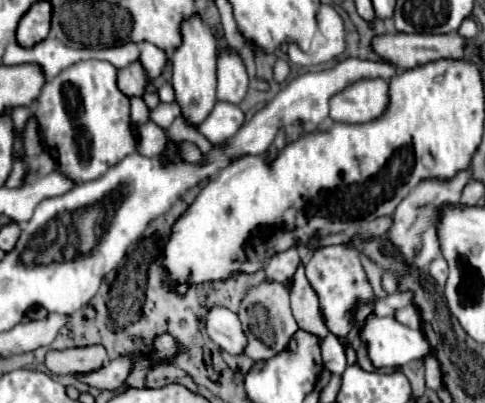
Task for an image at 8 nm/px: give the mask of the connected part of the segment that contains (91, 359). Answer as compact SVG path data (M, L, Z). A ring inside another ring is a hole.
M102 345L49 351L45 365L53 375L87 375L101 369L107 363L107 353Z

